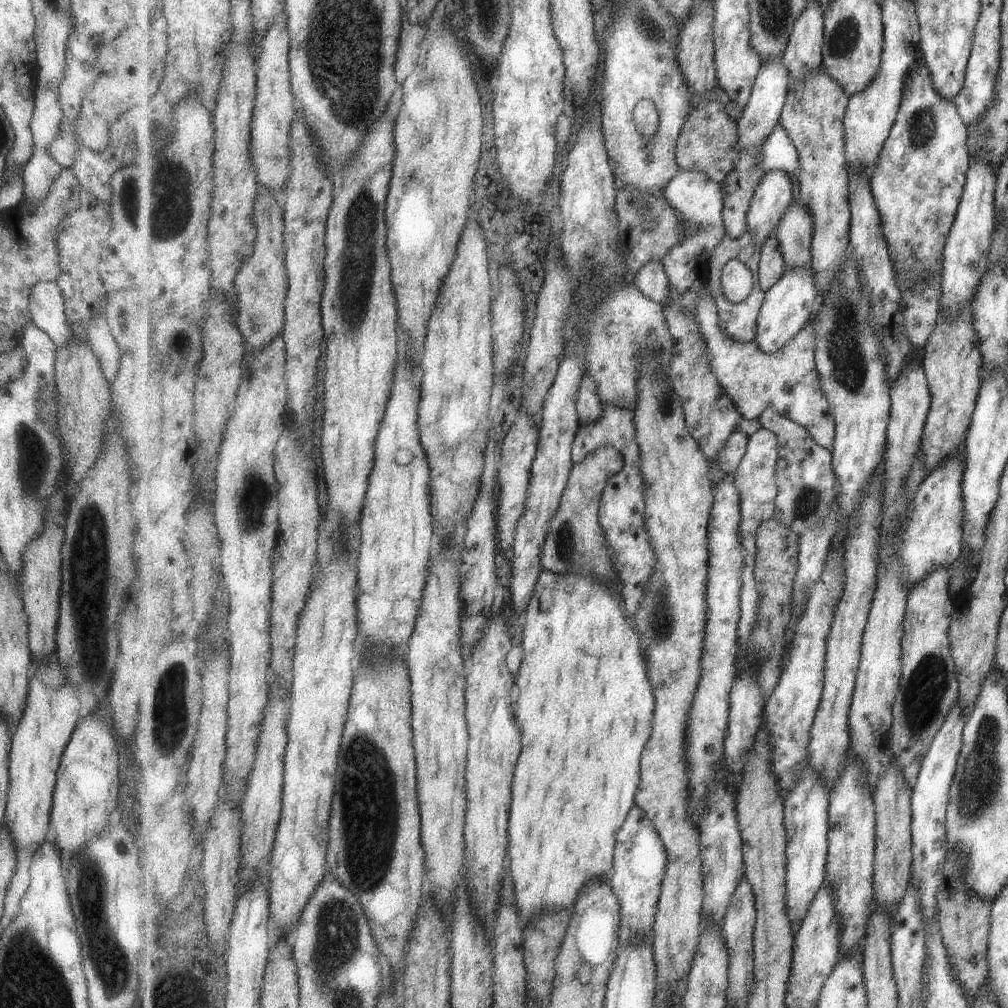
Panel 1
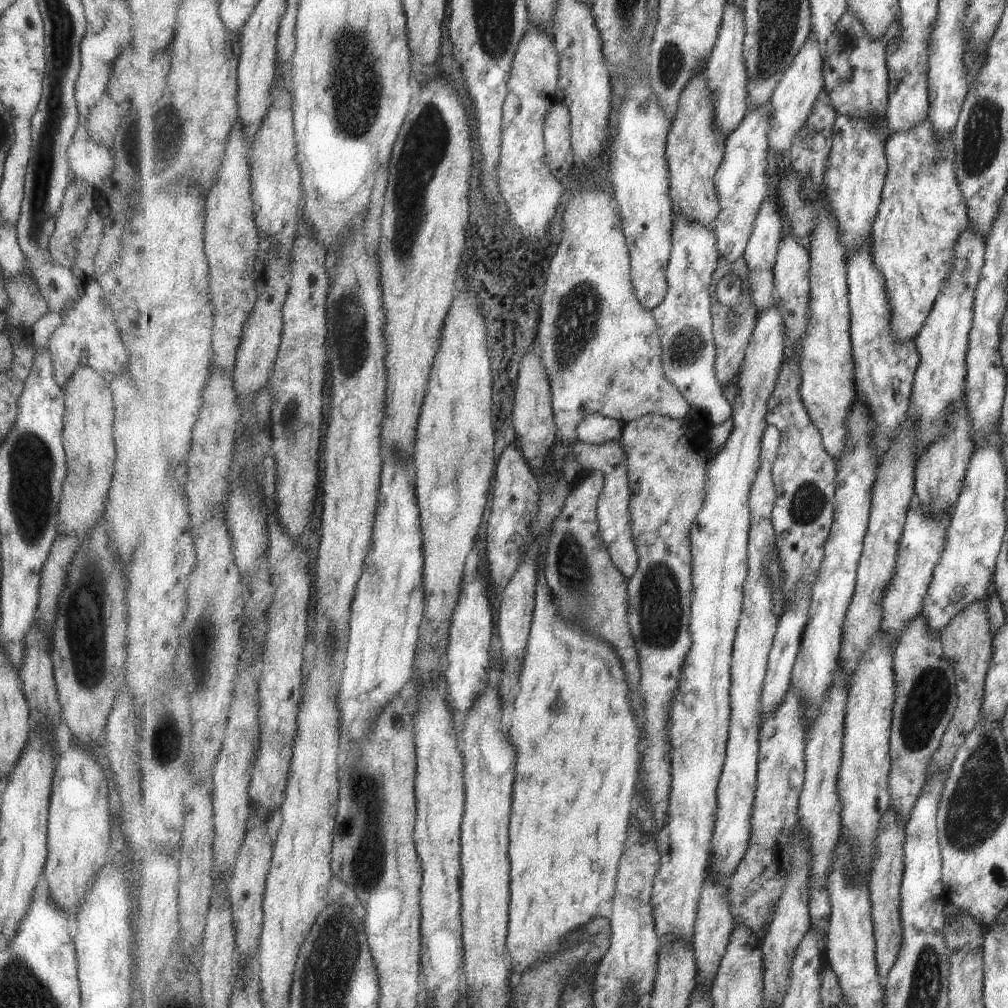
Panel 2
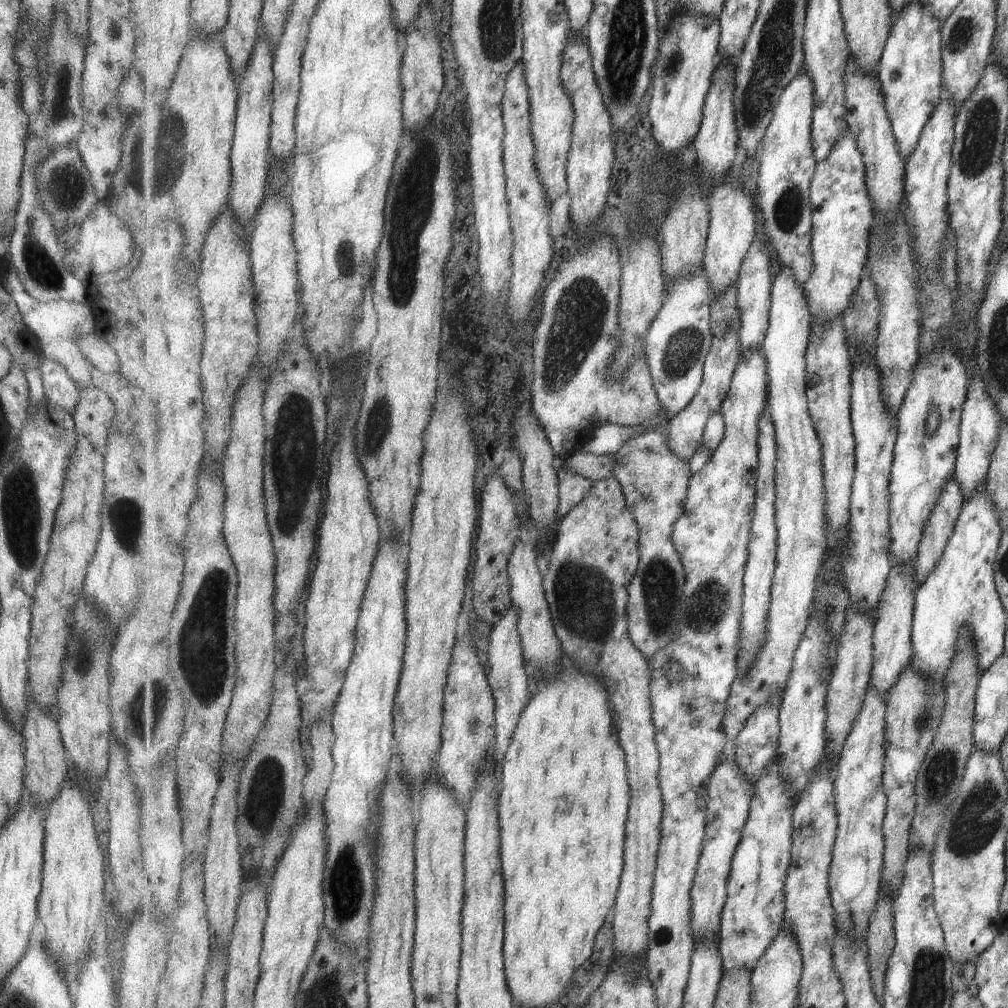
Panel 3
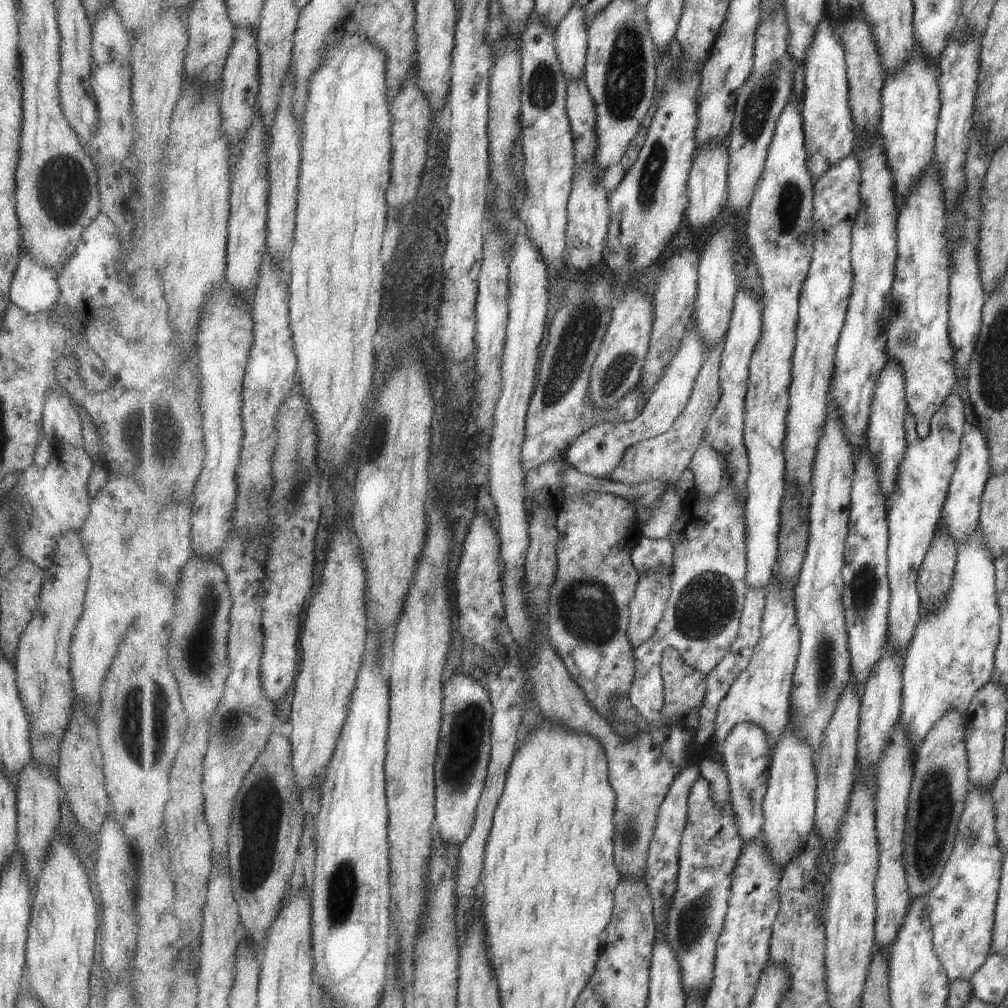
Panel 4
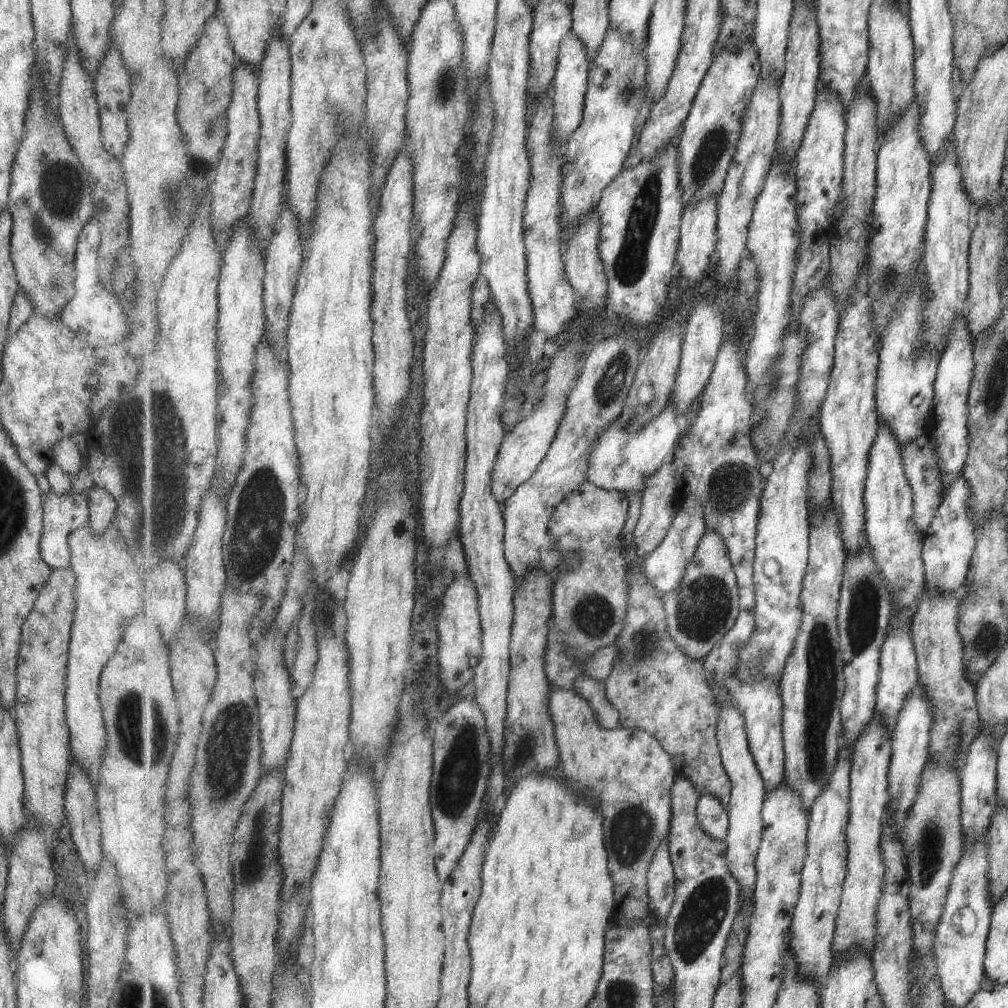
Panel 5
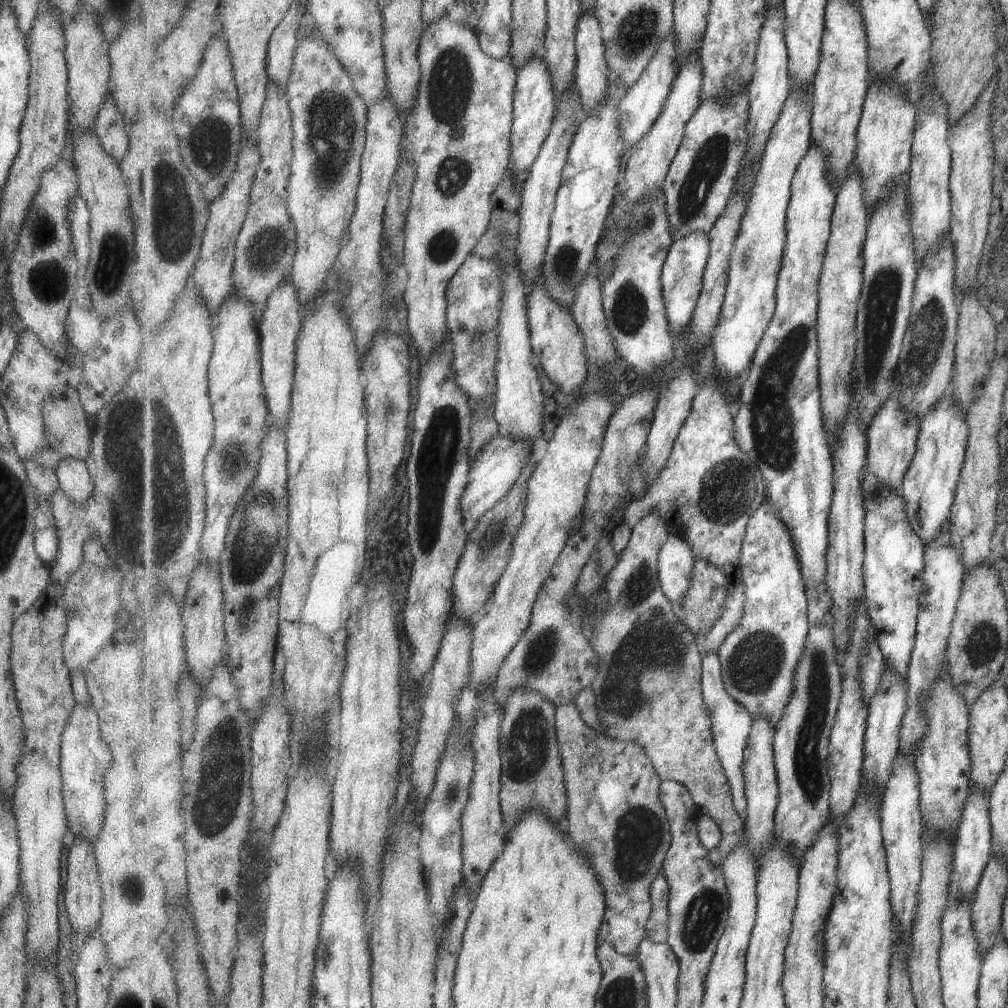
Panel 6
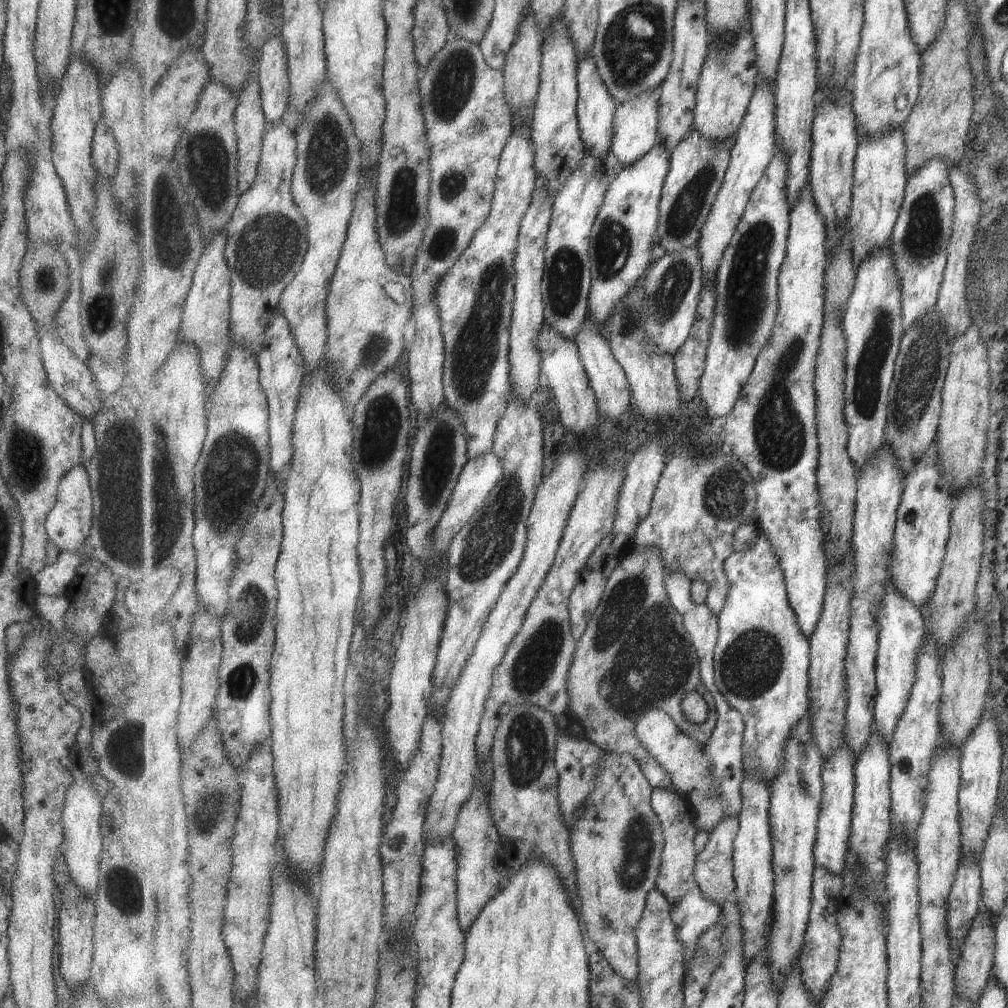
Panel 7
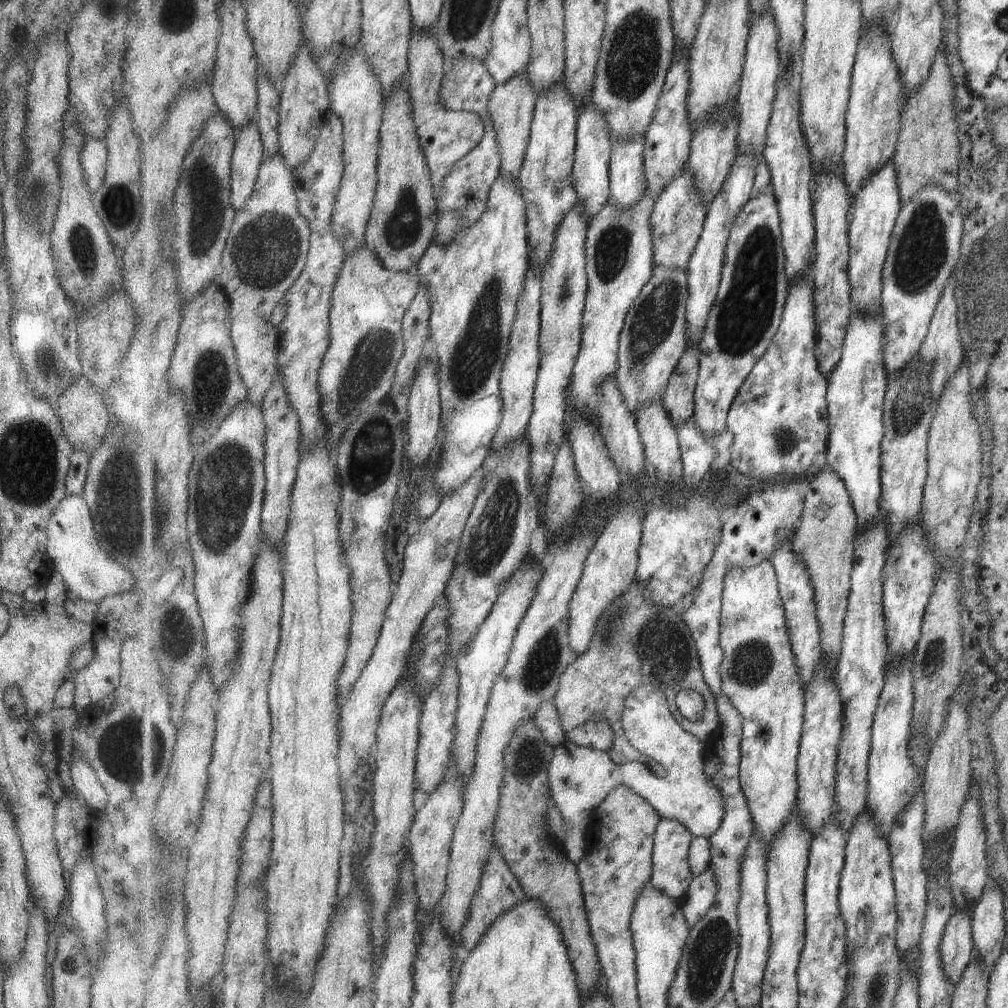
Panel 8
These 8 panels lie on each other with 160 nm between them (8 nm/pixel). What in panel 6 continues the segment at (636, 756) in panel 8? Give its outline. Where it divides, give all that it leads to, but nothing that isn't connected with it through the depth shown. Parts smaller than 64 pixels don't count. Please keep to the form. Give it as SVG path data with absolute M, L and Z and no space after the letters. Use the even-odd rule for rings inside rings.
M655 510L649 512L635 528L625 550L619 557L619 564L607 578L606 595L609 598L609 610L603 616L603 622L595 632L589 633L589 642L593 650L597 650L599 658L599 674L593 680L593 690L597 696L597 714L601 716L601 724L605 724L608 738L631 740L641 744L653 766L660 775L661 781L676 781L683 784L692 795L703 814L717 820L723 832L723 840L717 848L710 851L713 865L723 867L729 854L737 848L742 838L745 822L737 813L728 776L716 749L712 732L712 714L704 698L703 654L701 642L691 634L691 630L681 624L675 616L671 602L662 590L659 578L659 554L663 544L667 542L670 531L663 516Z

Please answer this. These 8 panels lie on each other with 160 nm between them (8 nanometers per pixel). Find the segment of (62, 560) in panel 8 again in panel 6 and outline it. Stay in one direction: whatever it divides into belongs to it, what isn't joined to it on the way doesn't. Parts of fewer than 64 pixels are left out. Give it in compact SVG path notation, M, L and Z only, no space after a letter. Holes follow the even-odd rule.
M65 456L61 458L55 470L58 488L61 488L64 500L81 504L89 499L93 484L91 484L84 460Z

